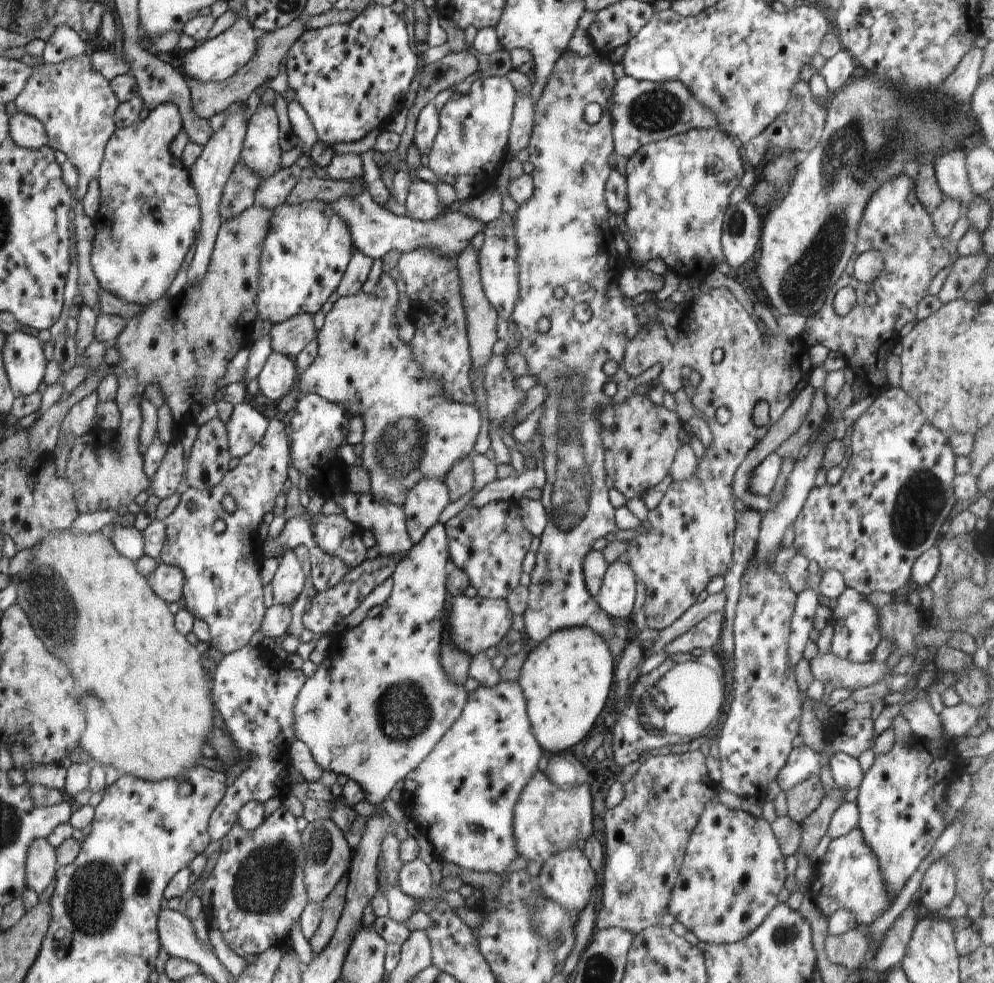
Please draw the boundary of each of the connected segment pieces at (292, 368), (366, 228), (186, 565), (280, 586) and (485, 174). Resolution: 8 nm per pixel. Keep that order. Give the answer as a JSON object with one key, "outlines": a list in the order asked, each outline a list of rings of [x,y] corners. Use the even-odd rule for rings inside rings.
{"outlines":[[[[272,352],[257,378],[261,394],[278,402],[292,392],[297,377],[296,362],[285,354]]],[[[367,190],[356,196],[340,198],[329,205],[334,214],[340,216],[350,230],[354,249],[372,260],[382,259],[392,250],[398,250],[402,254],[418,248],[432,248],[434,254],[438,252],[440,256],[456,258],[470,244],[476,234],[484,230],[484,226],[478,220],[468,218],[459,211],[442,213],[436,220],[424,222],[412,220],[407,216],[396,216],[386,207],[374,202],[372,194]]],[[[275,417],[274,419],[269,420],[268,428],[262,441],[258,442],[258,445],[254,446],[254,449],[250,450],[249,454],[246,454],[242,459],[240,459],[236,468],[229,470],[228,474],[222,478],[222,482],[220,482],[218,486],[210,490],[196,490],[196,488],[191,487],[183,488],[179,492],[181,500],[179,501],[178,507],[174,512],[172,512],[172,514],[170,514],[170,516],[168,516],[168,518],[166,518],[166,520],[162,522],[164,526],[166,526],[166,542],[161,552],[161,557],[164,561],[163,564],[176,566],[184,574],[185,578],[181,606],[185,607],[186,610],[194,616],[194,619],[204,620],[204,622],[208,624],[210,638],[212,638],[212,642],[210,642],[211,648],[216,648],[216,650],[218,650],[223,656],[235,652],[236,650],[240,650],[240,648],[249,644],[254,633],[260,630],[260,626],[262,626],[262,618],[264,618],[264,612],[267,611],[267,608],[264,605],[264,587],[260,577],[262,565],[265,560],[265,555],[263,554],[264,541],[260,538],[259,528],[262,522],[269,519],[275,506],[276,498],[283,494],[284,483],[288,479],[288,468],[292,466],[292,458],[290,457],[290,454],[291,439],[287,422],[282,417]],[[226,495],[231,496],[234,499],[234,502],[236,502],[236,510],[234,510],[232,514],[228,514],[224,508],[222,508],[222,499]],[[218,519],[223,520],[226,524],[226,528],[222,533],[216,533],[213,530],[213,525]]],[[[293,549],[288,550],[281,558],[282,562],[271,582],[274,605],[292,606],[305,589],[306,576]]],[[[489,76],[474,80],[468,94],[460,94],[453,90],[450,99],[440,110],[440,130],[430,148],[428,168],[440,178],[442,183],[447,183],[456,190],[456,199],[460,202],[480,196],[496,187],[499,177],[500,162],[504,161],[509,152],[509,133],[513,120],[517,93],[514,84],[505,76]]]]}

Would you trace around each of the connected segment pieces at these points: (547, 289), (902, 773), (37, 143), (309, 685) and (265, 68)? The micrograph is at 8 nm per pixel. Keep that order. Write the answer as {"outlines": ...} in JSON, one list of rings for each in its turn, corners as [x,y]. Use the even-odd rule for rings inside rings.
{"outlines":[[[[567,49],[554,66],[540,98],[536,100],[534,110],[534,127],[529,139],[529,162],[534,165],[534,193],[528,202],[520,204],[516,212],[511,214],[514,226],[514,238],[518,246],[517,262],[519,270],[519,296],[512,312],[510,323],[519,338],[518,352],[526,358],[528,374],[536,376],[538,386],[546,388],[547,398],[543,403],[544,412],[538,419],[538,434],[542,436],[542,464],[546,474],[546,485],[541,490],[540,502],[544,506],[551,524],[546,526],[542,534],[540,548],[536,552],[536,566],[530,574],[528,591],[528,608],[523,613],[523,633],[532,644],[546,640],[552,632],[564,628],[586,626],[598,636],[607,640],[613,637],[615,626],[613,619],[597,604],[588,593],[583,563],[586,554],[599,538],[605,538],[610,532],[616,532],[615,509],[609,499],[609,490],[605,484],[606,450],[602,441],[601,413],[613,406],[620,406],[640,385],[648,385],[660,377],[663,367],[658,363],[639,376],[629,376],[622,366],[626,346],[646,330],[648,322],[658,322],[660,326],[678,327],[681,308],[666,311],[653,301],[633,304],[632,298],[624,297],[619,288],[619,279],[623,272],[623,264],[618,261],[621,256],[616,250],[614,224],[617,222],[606,206],[606,182],[610,172],[615,169],[613,162],[614,140],[612,135],[612,118],[610,118],[610,101],[614,94],[616,78],[614,63],[609,56],[597,51],[581,56]],[[590,103],[598,103],[602,107],[602,117],[596,124],[588,124],[584,119],[585,108]],[[565,289],[564,298],[557,299],[554,290]],[[586,303],[592,311],[590,320],[585,323],[574,319],[574,307]],[[546,317],[551,321],[548,332],[538,330],[538,321]],[[606,361],[617,361],[618,370],[612,376],[604,374]],[[614,382],[618,392],[612,398],[604,395],[604,385]]],[[[944,730],[940,739],[924,739],[923,746],[917,744],[918,740],[912,735],[904,744],[895,742],[890,752],[877,756],[863,775],[856,801],[860,814],[858,827],[866,844],[878,856],[888,896],[894,899],[948,826],[943,805],[949,787],[958,779],[962,762],[954,754],[956,742]],[[947,744],[953,748],[946,750]]],[[[17,112],[9,119],[9,132],[17,146],[40,150],[49,146],[49,134],[40,119]]],[[[436,522],[425,538],[421,542],[414,544],[414,547],[408,552],[408,555],[396,566],[396,570],[392,572],[392,580],[394,580],[393,591],[390,597],[382,606],[380,606],[380,614],[375,618],[366,617],[355,628],[349,628],[340,635],[333,635],[328,656],[322,660],[314,675],[310,678],[304,678],[302,690],[299,691],[298,698],[296,698],[293,718],[295,739],[304,742],[314,761],[322,771],[330,770],[336,775],[348,776],[349,779],[354,780],[366,794],[365,799],[371,805],[378,805],[383,802],[390,794],[390,791],[401,780],[404,780],[428,754],[432,753],[434,746],[446,735],[446,732],[454,726],[454,722],[458,721],[460,714],[467,702],[468,692],[464,686],[456,686],[454,682],[450,682],[450,678],[446,676],[446,672],[442,670],[441,662],[441,641],[444,626],[442,624],[442,610],[446,603],[446,564],[450,559],[448,550],[448,538],[445,532],[445,526]]],[[[301,16],[294,20],[288,26],[265,33],[256,42],[256,52],[254,57],[241,70],[238,70],[231,78],[223,82],[200,82],[190,83],[190,95],[192,96],[192,108],[194,114],[198,114],[200,118],[209,120],[212,116],[225,112],[228,106],[232,104],[241,104],[245,106],[250,94],[256,91],[260,86],[270,82],[280,73],[280,64],[283,61],[286,52],[294,45],[294,42],[307,31],[306,20],[308,16]]]]}

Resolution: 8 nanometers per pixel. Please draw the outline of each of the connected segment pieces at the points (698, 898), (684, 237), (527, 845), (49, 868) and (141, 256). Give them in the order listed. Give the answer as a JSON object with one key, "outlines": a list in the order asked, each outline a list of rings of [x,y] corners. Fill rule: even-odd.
{"outlines":[[[[708,802],[698,826],[687,842],[684,864],[672,886],[668,913],[706,945],[742,941],[766,920],[766,916],[777,906],[777,895],[785,887],[785,857],[774,837],[771,824],[744,810],[728,810],[720,802]]],[[[717,129],[690,130],[642,146],[626,164],[628,212],[618,221],[624,233],[624,240],[629,246],[627,259],[644,265],[651,259],[660,258],[680,279],[704,279],[708,270],[714,271],[720,262],[725,262],[722,251],[723,220],[730,206],[730,195],[740,185],[745,172],[740,148],[734,144],[734,138]],[[710,158],[718,158],[722,162],[720,172],[708,172]]],[[[538,771],[522,790],[522,796],[514,808],[514,842],[518,854],[526,860],[544,863],[552,854],[578,847],[592,836],[592,812],[594,800],[590,786],[558,785],[552,778]]],[[[47,839],[34,841],[30,849],[28,864],[28,884],[38,895],[48,888],[54,878],[57,878],[57,850]]],[[[160,104],[150,111],[144,122],[118,128],[106,146],[105,161],[97,179],[101,202],[95,219],[91,264],[100,287],[124,302],[144,307],[165,296],[186,254],[199,236],[201,212],[198,196],[192,186],[189,170],[170,152],[172,142],[183,129],[178,108],[174,104]]]]}

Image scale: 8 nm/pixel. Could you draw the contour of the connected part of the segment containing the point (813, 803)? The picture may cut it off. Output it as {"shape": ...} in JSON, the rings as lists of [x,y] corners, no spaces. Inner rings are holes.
{"shape":[[[810,778],[790,788],[786,792],[788,800],[788,817],[801,824],[814,813],[825,798],[823,784],[819,778]]]}

